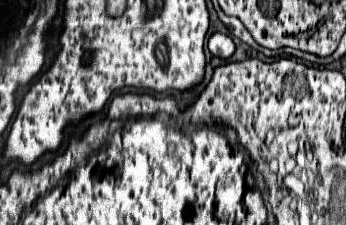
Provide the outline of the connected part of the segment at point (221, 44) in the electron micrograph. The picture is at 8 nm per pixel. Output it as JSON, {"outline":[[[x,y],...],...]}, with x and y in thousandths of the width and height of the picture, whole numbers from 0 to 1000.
{"outline":[[[618,147],[607,164],[607,182],[601,182],[601,218],[607,218],[613,244],[624,244],[636,262],[665,262],[671,236],[676,236],[676,218],[682,218],[682,200],[676,200],[676,182],[659,156]]]}

